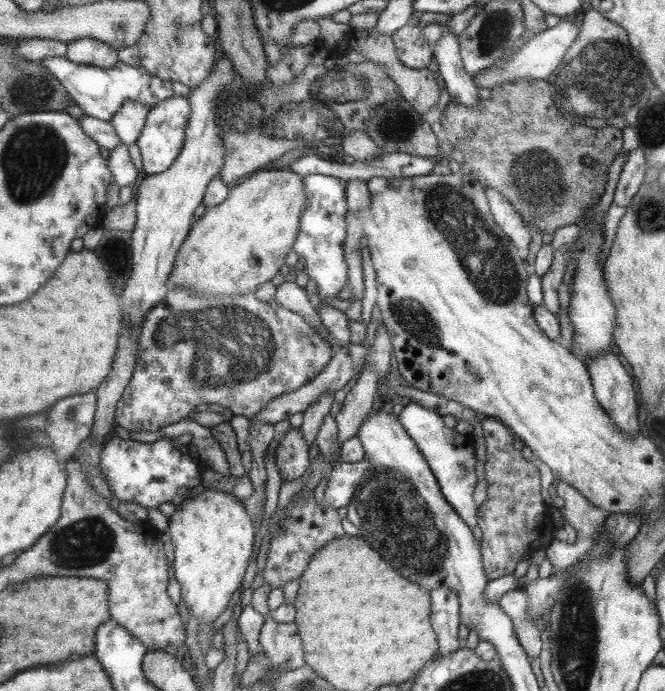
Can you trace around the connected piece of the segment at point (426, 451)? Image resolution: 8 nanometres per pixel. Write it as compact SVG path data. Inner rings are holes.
M404 400L404 407L396 416L398 423L402 425L403 430L410 436L410 439L422 453L427 465L430 466L431 473L438 481L442 495L447 502L454 508L454 511L464 520L470 528L475 524L475 510L477 506L471 500L471 492L475 486L475 456L473 456L473 444L471 444L471 434L457 434L447 430L444 422L441 422L441 415L434 410L426 409L414 401Z

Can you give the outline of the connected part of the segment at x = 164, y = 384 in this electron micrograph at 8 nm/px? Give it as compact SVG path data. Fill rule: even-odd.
M172 286L163 296L163 304L155 305L151 312L147 311L144 316L143 324L141 324L141 332L139 336L139 354L137 354L137 362L134 365L134 373L130 376L127 387L123 390L121 399L117 402L114 411L114 424L122 426L127 432L131 431L147 431L155 432L157 429L173 424L179 420L187 418L188 414L199 406L208 406L209 404L217 404L226 410L229 414L235 416L244 416L251 420L252 416L261 411L271 400L279 398L285 393L291 393L303 387L305 383L309 383L315 376L319 375L326 367L327 362L331 360L333 352L326 342L315 333L315 329L302 319L298 313L291 312L286 308L281 308L274 299L268 302L257 300L254 293L238 294L237 296L196 296L194 292L188 292L184 288L176 288Z

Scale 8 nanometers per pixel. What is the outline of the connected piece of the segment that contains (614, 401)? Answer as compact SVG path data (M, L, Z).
M599 353L595 357L582 358L582 362L586 366L590 380L593 382L594 396L597 398L598 404L606 411L610 420L615 425L618 425L618 428L622 429L622 432L635 434L639 430L639 424L637 424L637 400L635 400L633 382L627 376L621 362L612 353Z

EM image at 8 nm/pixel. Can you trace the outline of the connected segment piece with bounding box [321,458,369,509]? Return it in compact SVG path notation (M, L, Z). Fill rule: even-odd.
M364 458L357 463L336 462L328 477L324 489L322 503L341 508L352 500L353 493L363 478L363 472L369 466L369 460Z

